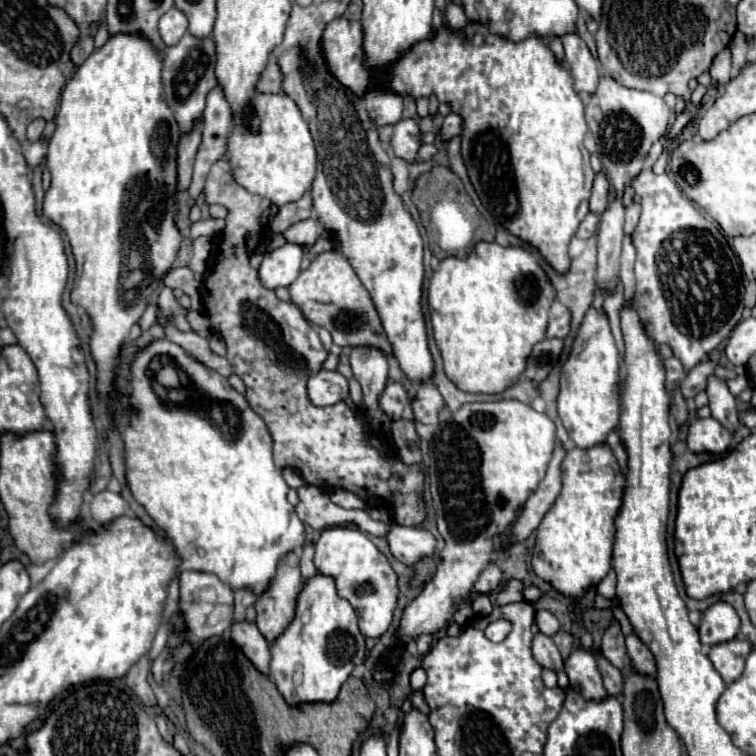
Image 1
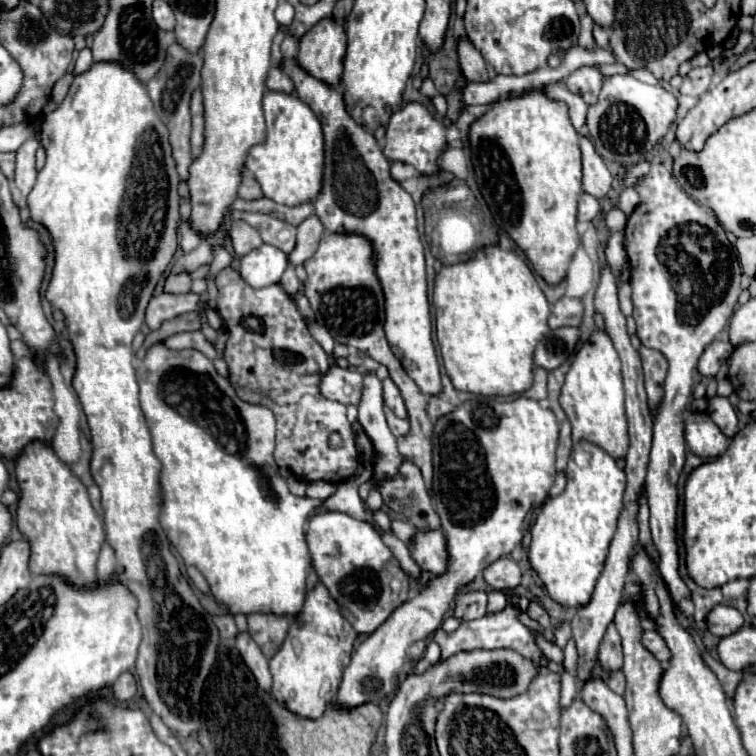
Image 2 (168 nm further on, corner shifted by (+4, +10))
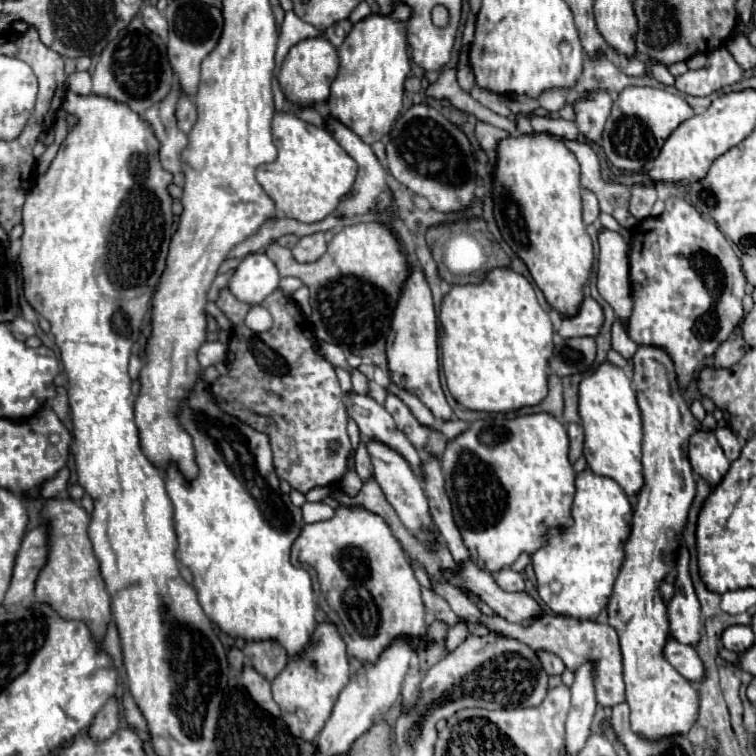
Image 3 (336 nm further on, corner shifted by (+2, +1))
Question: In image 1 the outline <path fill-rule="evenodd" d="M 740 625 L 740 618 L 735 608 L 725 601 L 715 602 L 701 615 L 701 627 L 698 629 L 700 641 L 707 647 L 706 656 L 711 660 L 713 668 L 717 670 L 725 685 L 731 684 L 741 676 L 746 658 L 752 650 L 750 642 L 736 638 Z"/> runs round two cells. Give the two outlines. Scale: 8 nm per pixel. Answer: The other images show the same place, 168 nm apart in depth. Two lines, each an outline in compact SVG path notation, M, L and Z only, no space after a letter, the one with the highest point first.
M715 602L701 615L701 627L698 629L700 641L707 648L729 642L736 639L740 625L739 615L731 604Z
M743 639L729 640L707 648L706 656L711 660L713 668L725 682L731 684L743 673L746 658L752 650L752 644Z

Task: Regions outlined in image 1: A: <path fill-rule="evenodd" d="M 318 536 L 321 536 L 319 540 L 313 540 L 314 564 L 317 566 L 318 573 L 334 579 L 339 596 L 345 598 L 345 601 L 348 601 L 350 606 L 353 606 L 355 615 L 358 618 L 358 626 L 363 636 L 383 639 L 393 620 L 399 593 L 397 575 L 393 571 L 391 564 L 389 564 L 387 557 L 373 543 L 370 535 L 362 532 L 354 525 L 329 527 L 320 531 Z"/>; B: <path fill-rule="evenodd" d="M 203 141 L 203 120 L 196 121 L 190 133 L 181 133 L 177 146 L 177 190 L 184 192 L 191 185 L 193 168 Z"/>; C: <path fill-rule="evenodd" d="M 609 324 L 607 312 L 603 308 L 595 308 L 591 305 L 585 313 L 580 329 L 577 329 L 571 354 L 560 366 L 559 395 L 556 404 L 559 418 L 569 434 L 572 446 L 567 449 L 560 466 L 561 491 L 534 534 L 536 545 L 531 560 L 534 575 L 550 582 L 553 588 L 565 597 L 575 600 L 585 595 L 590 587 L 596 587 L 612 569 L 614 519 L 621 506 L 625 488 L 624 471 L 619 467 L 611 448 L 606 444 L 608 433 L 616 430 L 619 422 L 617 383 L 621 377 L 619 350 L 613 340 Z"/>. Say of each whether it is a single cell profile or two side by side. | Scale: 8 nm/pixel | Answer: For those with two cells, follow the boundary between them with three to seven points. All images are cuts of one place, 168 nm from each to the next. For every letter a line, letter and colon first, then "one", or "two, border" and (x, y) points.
A: one
B: one
C: two, border (605, 443), (597, 443), (586, 448), (572, 446)

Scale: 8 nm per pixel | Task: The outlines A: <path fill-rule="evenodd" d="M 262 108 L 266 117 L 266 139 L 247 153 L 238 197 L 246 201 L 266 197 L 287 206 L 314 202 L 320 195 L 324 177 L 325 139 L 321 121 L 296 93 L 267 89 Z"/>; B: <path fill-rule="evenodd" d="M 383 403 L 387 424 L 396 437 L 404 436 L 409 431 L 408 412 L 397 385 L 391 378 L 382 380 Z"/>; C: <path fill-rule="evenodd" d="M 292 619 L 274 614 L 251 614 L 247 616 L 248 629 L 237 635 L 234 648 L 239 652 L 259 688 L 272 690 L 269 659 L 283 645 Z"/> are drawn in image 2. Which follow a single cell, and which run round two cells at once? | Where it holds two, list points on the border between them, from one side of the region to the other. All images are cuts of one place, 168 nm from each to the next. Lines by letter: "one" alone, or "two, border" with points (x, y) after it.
A: two, border (246, 170), (259, 184), (264, 196)
B: two, border (385, 406), (398, 417), (407, 419)
C: two, border (247, 631), (256, 645), (268, 659)

